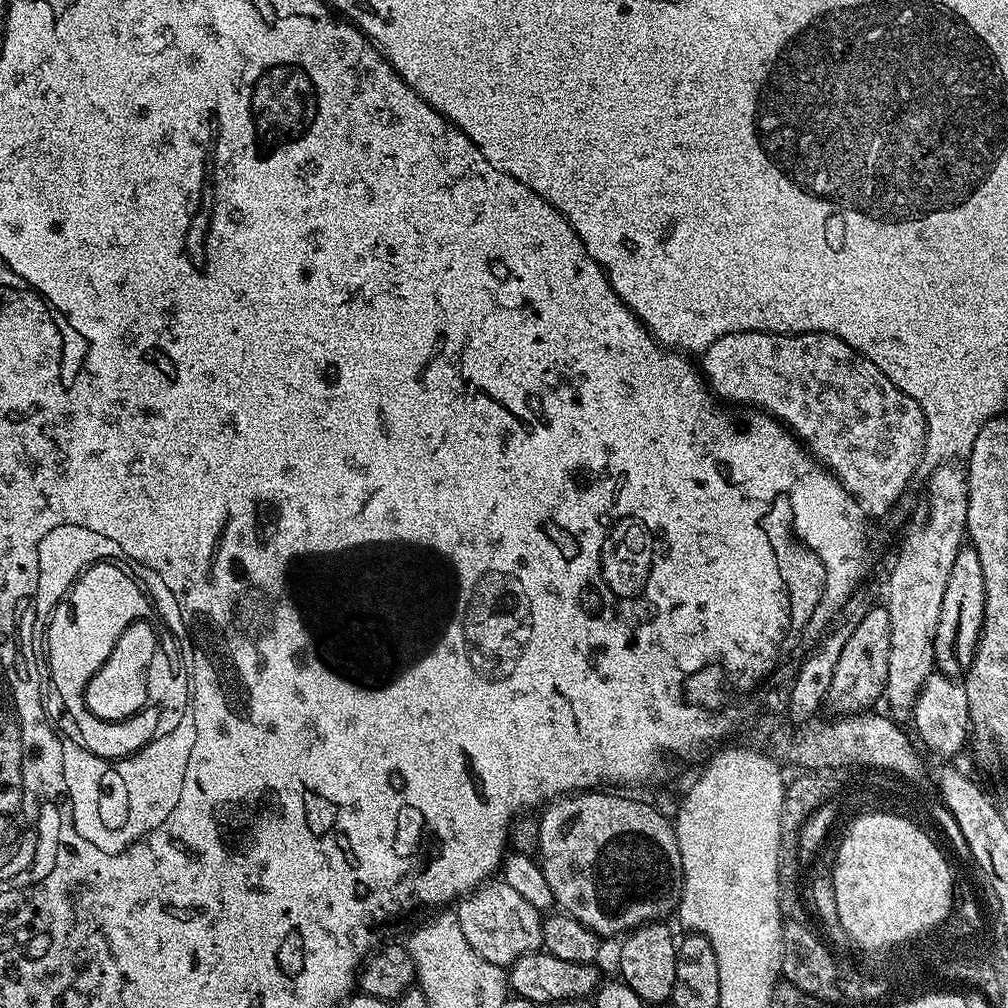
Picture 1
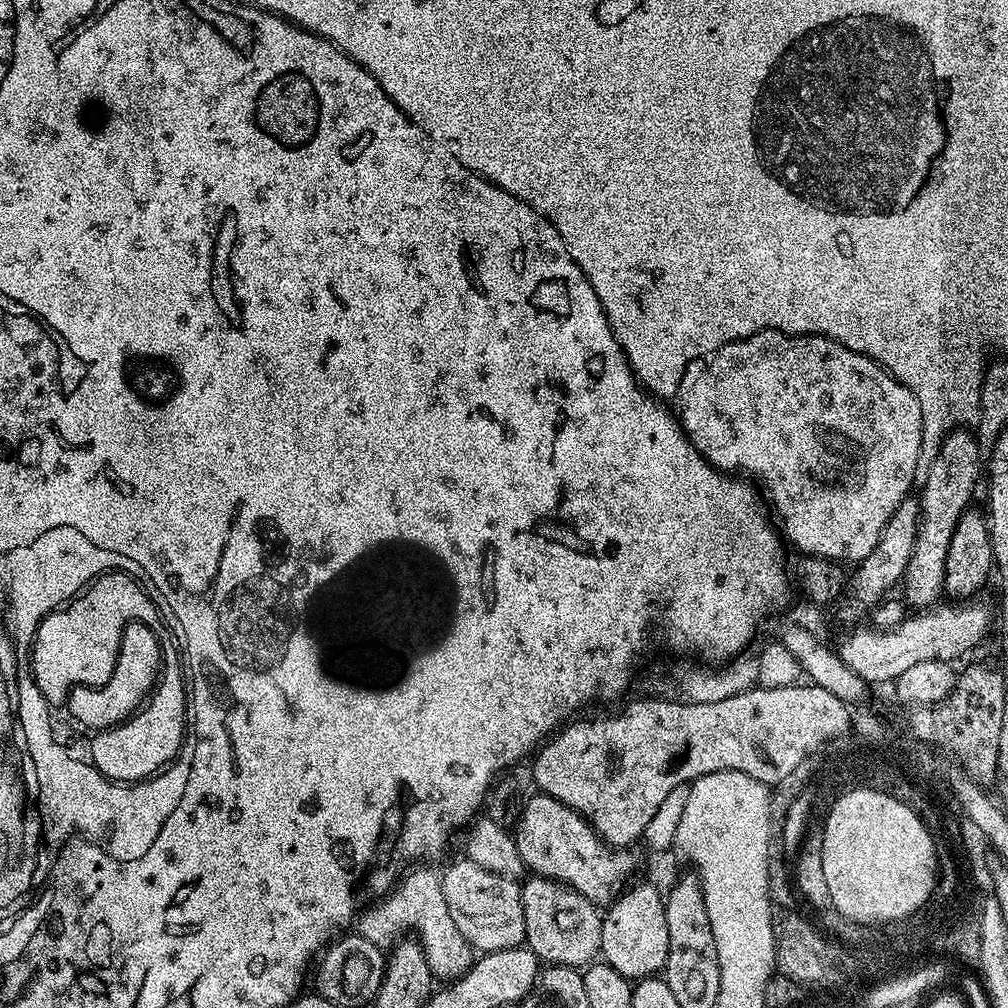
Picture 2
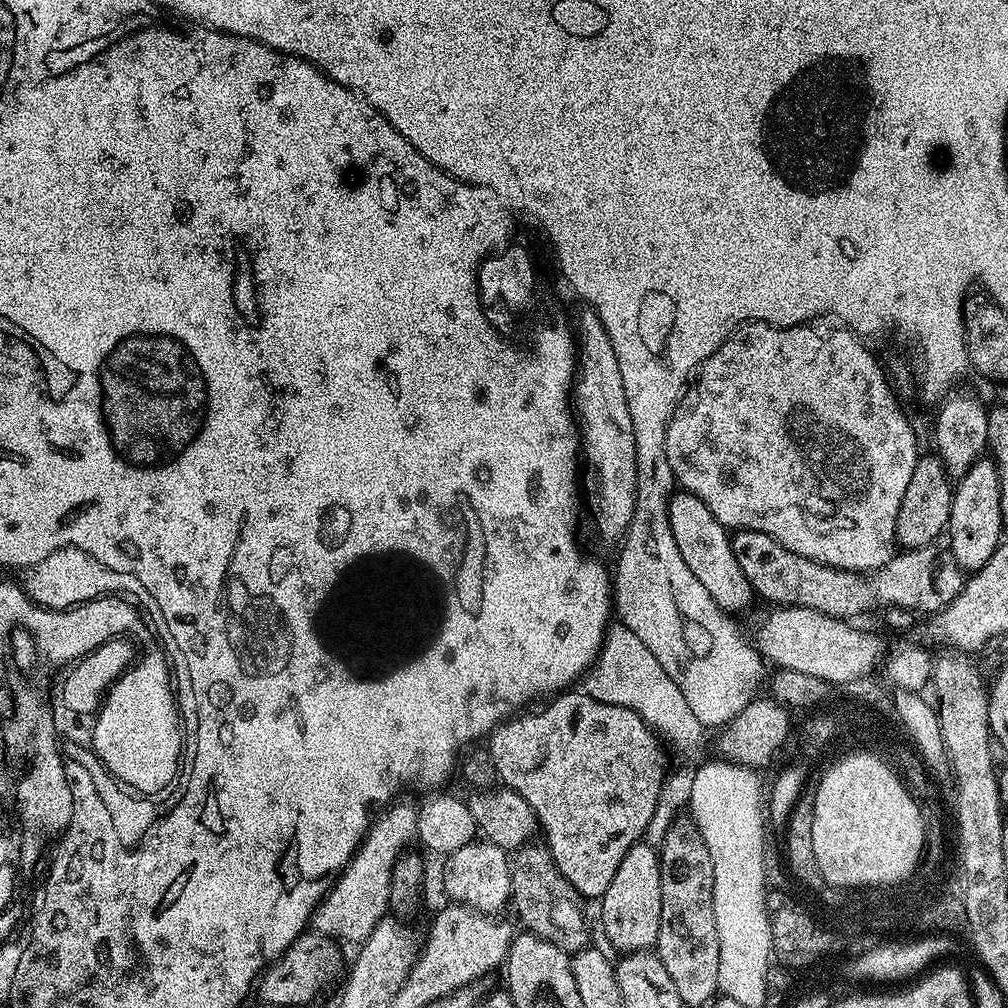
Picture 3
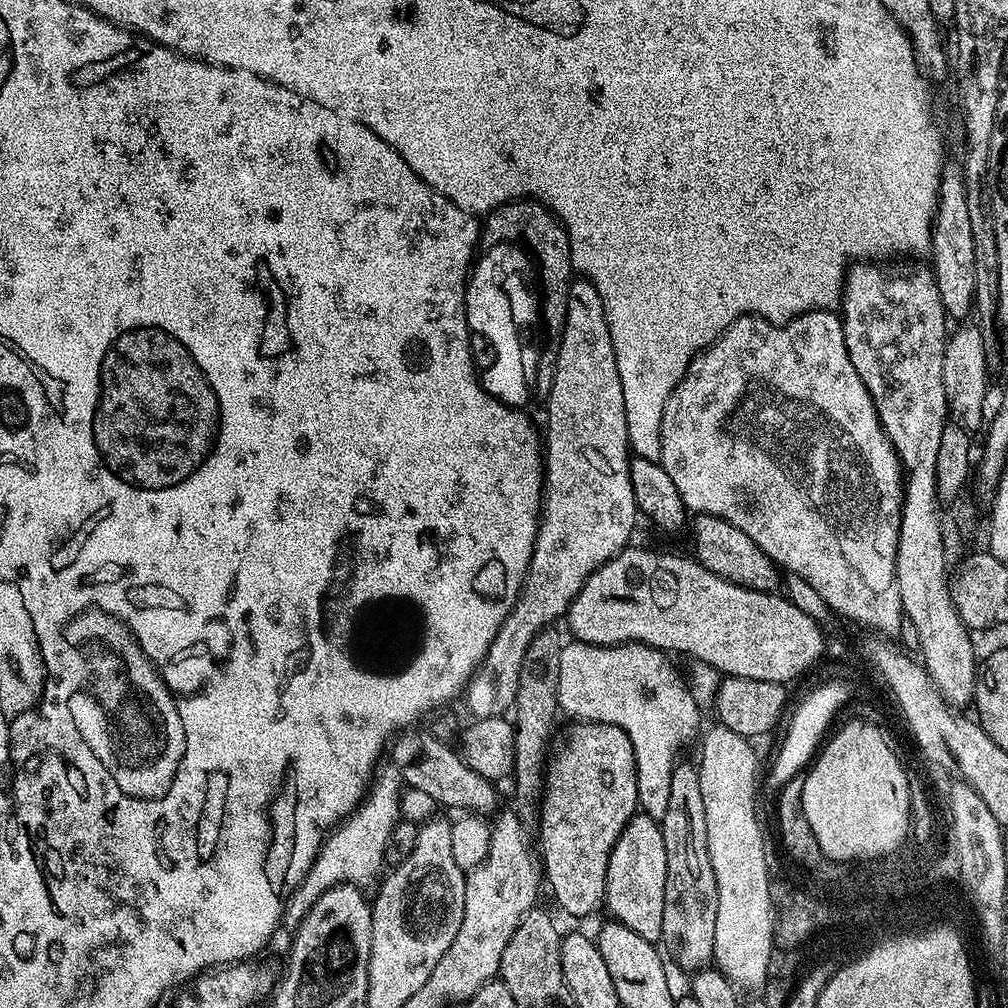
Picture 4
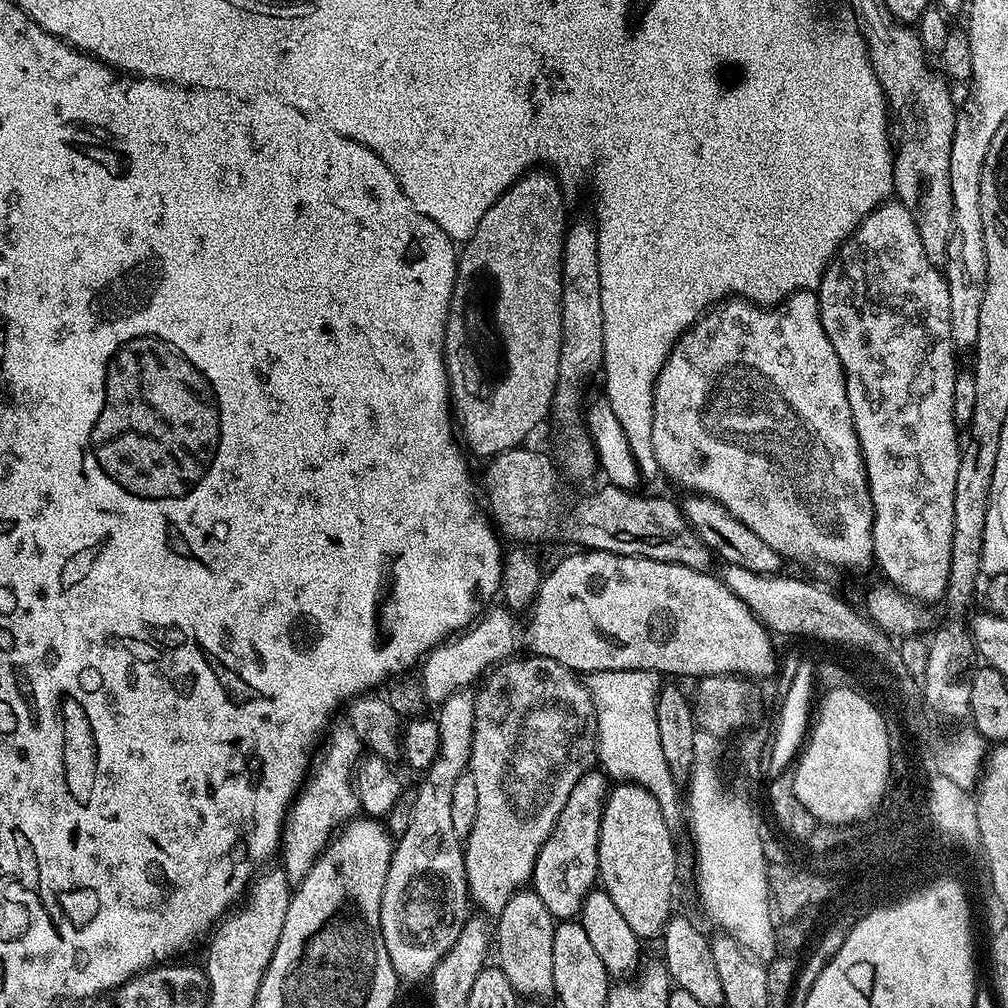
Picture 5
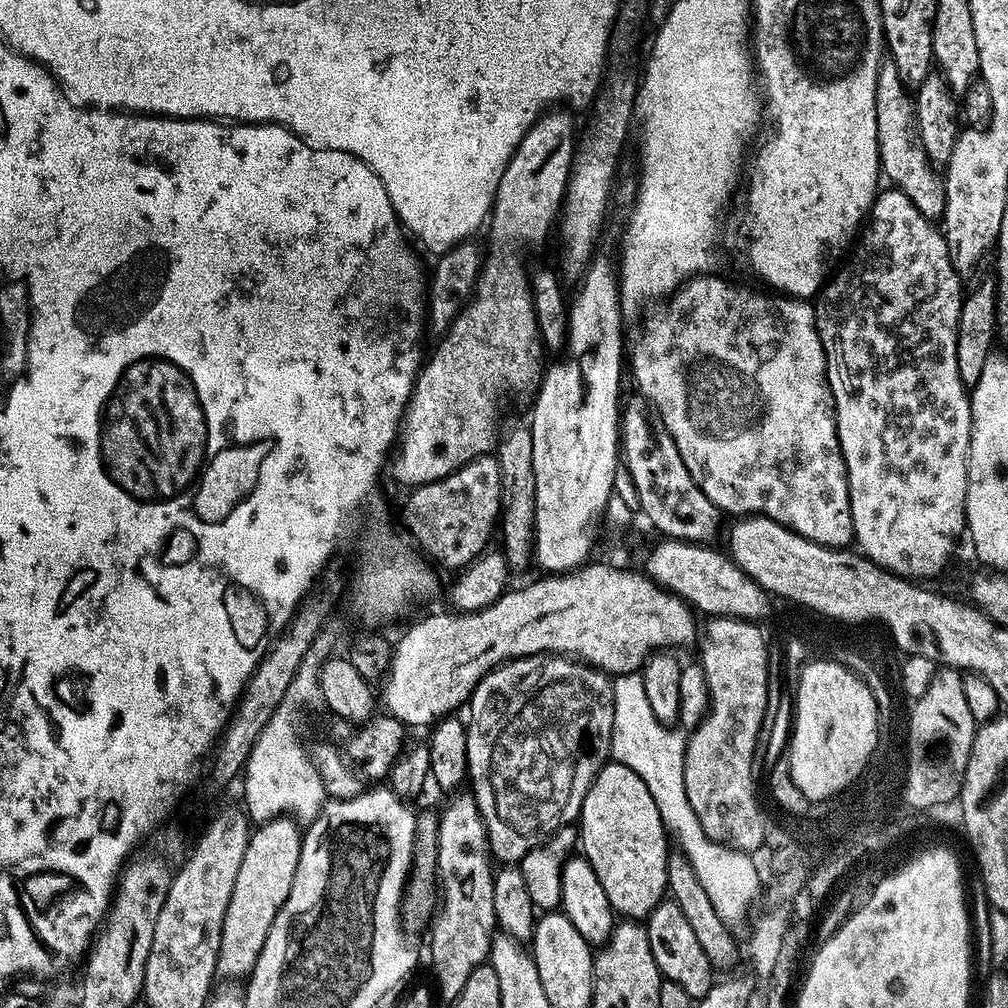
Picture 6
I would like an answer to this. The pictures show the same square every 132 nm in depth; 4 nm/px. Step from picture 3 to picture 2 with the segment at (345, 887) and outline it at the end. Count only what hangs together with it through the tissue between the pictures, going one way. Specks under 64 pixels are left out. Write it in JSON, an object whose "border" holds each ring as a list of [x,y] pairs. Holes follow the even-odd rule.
{"border":[[[416,866],[403,873],[399,883],[383,897],[384,904],[376,904],[373,908],[365,907],[359,913],[358,932],[370,942],[381,946],[391,945],[401,934],[416,932],[412,934],[424,951],[433,977],[440,979],[441,976],[444,982],[452,982],[472,967],[474,949],[466,942],[466,938],[462,938],[458,926],[454,926],[454,918],[450,918],[446,894],[442,894],[441,873],[432,868],[420,867],[424,866]]]}

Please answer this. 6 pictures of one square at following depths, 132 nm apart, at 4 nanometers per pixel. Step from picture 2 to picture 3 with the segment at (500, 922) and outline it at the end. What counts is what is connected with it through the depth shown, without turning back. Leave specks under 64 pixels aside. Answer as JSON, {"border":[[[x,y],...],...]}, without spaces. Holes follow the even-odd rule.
{"border":[[[480,838],[475,842],[462,846],[462,850],[447,853],[444,864],[444,892],[449,901],[465,904],[475,912],[500,914],[509,907],[512,899],[512,883],[510,882],[510,856],[505,849],[489,844]]]}

